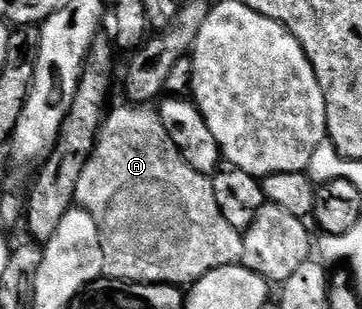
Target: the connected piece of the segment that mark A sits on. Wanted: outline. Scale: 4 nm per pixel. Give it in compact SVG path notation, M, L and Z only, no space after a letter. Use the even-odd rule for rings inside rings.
M123 104L117 110L107 111L107 117L101 124L100 132L93 146L92 154L86 161L86 168L79 177L76 192L75 205L84 209L94 218L98 232L101 236L102 254L105 256L104 274L110 278L117 278L119 282L147 282L149 284L163 284L165 286L187 287L198 281L206 272L223 266L234 266L240 262L242 256L242 244L244 243L241 231L230 228L226 216L218 208L218 199L214 197L214 184L209 175L202 172L194 172L190 164L178 152L174 140L170 140L170 132L166 132L166 124L162 124L159 109L148 104Z

